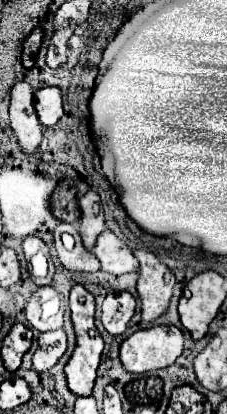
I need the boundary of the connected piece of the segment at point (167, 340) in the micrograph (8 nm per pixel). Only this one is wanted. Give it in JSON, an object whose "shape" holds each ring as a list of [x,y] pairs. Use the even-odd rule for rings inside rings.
{"shape":[[[152,326],[128,336],[120,346],[120,362],[128,372],[168,368],[182,354],[184,336],[176,326]]]}

